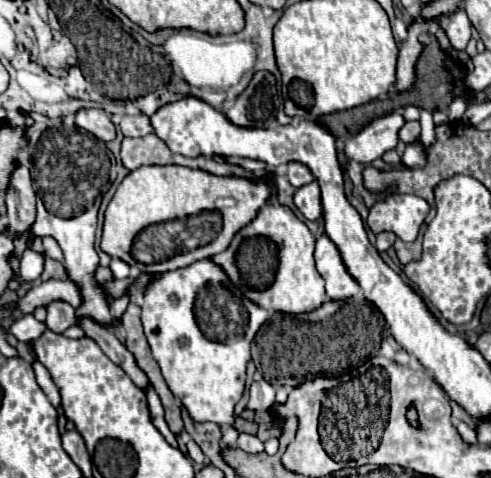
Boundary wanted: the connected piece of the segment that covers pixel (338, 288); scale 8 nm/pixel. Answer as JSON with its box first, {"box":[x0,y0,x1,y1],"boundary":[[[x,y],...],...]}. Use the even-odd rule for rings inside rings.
{"box":[314,234,360,300],"boundary":[[[322,234],[316,240],[314,258],[316,258],[318,272],[326,282],[326,294],[332,300],[350,298],[360,290],[358,282],[354,282],[354,278],[346,274],[346,266],[342,266],[342,256],[338,254],[338,248],[334,246],[334,242],[326,238],[326,234]]]}

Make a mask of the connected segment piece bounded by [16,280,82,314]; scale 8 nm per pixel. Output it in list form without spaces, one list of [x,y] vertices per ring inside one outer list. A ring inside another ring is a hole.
[[[48,280],[48,282],[42,282],[38,286],[32,286],[26,292],[26,296],[16,302],[16,308],[22,314],[32,314],[34,308],[46,306],[54,300],[64,300],[64,302],[72,304],[74,308],[78,308],[82,302],[78,286],[72,280]]]

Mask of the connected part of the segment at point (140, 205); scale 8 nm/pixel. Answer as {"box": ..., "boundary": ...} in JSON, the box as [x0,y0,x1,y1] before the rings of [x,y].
{"box":[100,164,274,264],"boundary":[[[174,164],[140,166],[138,170],[130,172],[116,188],[114,198],[110,200],[104,214],[104,234],[100,246],[106,254],[122,258],[128,264],[134,264],[134,258],[130,256],[130,246],[136,234],[146,226],[176,218],[188,218],[192,214],[200,214],[202,210],[218,210],[224,216],[224,238],[218,240],[216,248],[214,246],[202,248],[202,258],[206,258],[226,250],[226,246],[230,246],[230,238],[234,238],[234,234],[242,230],[242,226],[250,224],[256,218],[258,210],[266,204],[272,192],[274,184],[270,178],[262,178],[262,182],[250,182],[250,178],[238,176],[222,178],[216,174],[206,174],[204,170]]]}

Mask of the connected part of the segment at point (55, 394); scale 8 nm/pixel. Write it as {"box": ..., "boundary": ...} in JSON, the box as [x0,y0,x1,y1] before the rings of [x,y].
{"box":[32,360,61,408],"boundary":[[[36,360],[32,364],[32,367],[33,367],[38,385],[40,386],[42,391],[46,394],[52,406],[54,406],[55,408],[60,408],[61,396],[59,394],[59,391],[56,385],[51,379],[48,370],[38,360]]]}

